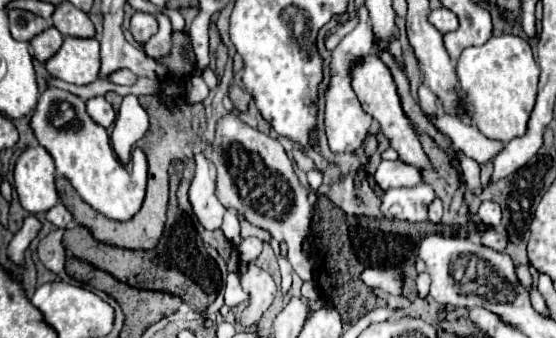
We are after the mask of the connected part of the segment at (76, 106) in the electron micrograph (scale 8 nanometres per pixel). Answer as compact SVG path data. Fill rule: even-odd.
M48 87L38 97L38 105L30 117L30 129L38 143L52 155L56 175L64 175L98 213L116 221L126 221L138 213L146 193L146 155L142 149L132 149L130 165L124 165L114 153L106 129L90 119L80 97L58 87Z

